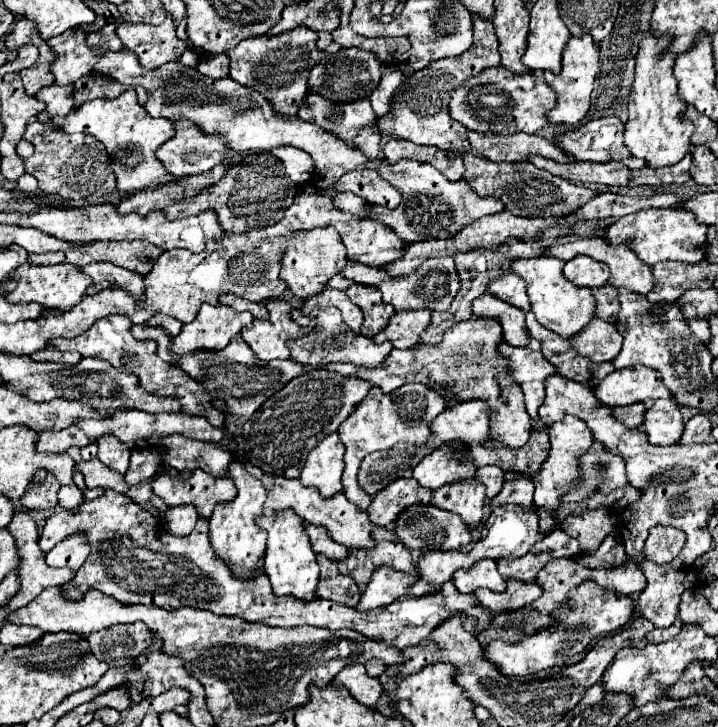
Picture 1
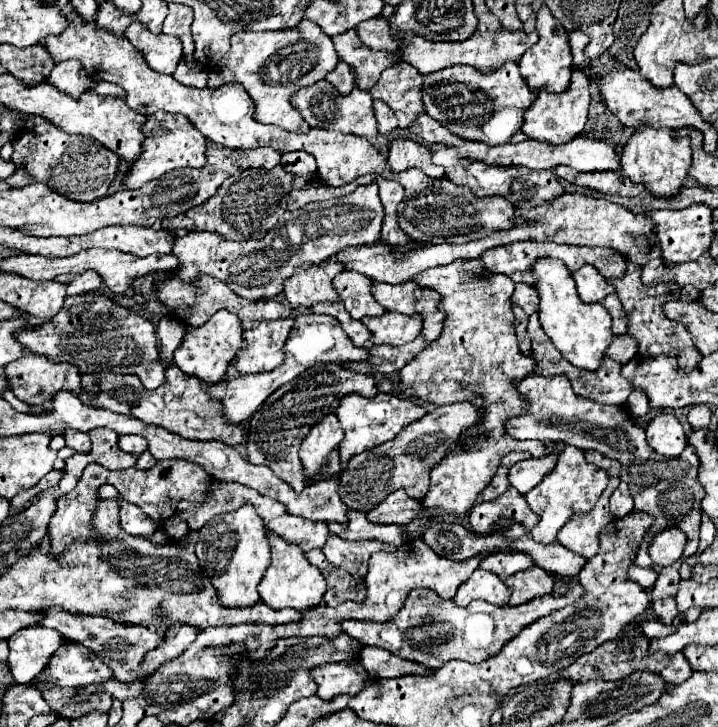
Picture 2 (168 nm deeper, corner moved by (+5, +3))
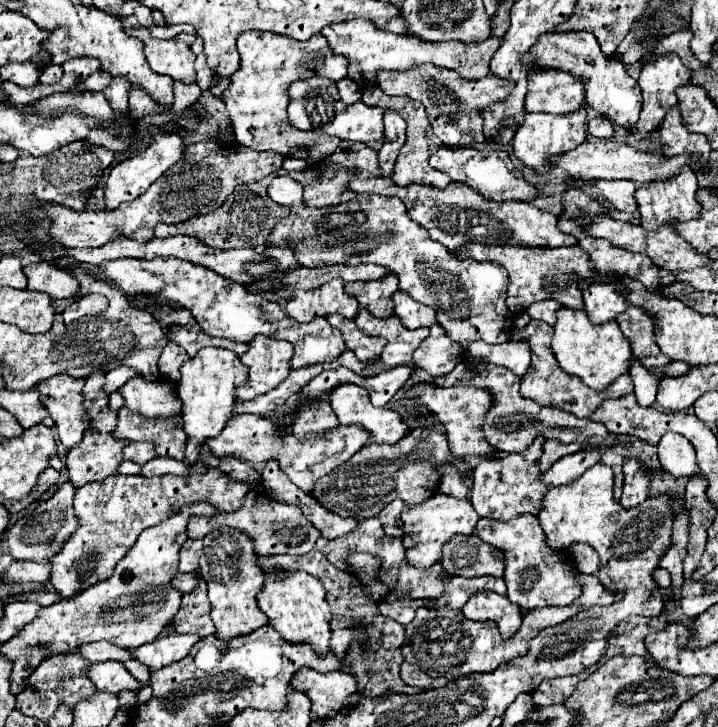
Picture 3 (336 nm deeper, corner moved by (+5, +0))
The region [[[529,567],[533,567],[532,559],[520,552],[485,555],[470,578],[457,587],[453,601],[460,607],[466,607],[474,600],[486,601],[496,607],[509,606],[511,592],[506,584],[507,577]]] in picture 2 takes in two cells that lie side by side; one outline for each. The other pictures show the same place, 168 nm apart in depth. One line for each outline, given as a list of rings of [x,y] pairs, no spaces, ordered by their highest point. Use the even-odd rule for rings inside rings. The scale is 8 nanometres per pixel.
[[[520,552],[485,555],[478,565],[483,571],[491,571],[497,575],[502,582],[506,582],[507,577],[515,573],[526,571],[529,567],[533,567],[532,559]]]
[[[476,568],[465,583],[457,587],[453,601],[460,607],[466,607],[471,601],[486,601],[496,607],[509,606],[511,592],[506,582],[502,582],[491,571]]]

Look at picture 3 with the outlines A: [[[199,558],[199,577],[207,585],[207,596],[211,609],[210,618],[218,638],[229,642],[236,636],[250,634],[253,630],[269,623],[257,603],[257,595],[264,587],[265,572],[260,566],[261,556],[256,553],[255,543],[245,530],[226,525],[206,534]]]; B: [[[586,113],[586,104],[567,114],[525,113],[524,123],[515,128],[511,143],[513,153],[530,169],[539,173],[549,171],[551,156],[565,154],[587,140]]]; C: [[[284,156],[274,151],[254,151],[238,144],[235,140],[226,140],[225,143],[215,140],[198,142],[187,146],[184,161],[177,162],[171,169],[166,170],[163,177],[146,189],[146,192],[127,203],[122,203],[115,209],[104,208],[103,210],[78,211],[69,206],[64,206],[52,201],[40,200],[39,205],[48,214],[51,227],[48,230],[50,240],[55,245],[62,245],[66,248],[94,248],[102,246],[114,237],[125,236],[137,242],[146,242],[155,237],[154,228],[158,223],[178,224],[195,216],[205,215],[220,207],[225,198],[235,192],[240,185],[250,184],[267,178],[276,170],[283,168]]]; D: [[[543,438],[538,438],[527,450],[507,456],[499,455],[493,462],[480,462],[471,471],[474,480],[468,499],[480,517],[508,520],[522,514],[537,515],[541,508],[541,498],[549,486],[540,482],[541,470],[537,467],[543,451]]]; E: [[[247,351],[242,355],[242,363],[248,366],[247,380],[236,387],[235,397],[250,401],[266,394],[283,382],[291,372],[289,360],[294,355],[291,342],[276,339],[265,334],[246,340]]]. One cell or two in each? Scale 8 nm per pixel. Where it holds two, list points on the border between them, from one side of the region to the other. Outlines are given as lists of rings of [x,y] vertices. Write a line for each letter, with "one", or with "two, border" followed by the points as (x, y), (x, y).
A: one
B: one
C: one
D: one
E: one

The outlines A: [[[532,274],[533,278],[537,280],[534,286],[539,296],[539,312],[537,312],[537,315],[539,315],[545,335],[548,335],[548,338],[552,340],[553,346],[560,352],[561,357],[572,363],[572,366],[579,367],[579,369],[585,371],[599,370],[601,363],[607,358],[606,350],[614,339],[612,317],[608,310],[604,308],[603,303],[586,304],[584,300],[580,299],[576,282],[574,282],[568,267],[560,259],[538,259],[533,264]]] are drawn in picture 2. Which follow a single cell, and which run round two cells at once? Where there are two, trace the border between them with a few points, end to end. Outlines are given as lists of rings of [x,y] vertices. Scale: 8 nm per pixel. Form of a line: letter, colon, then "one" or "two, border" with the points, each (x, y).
A: one

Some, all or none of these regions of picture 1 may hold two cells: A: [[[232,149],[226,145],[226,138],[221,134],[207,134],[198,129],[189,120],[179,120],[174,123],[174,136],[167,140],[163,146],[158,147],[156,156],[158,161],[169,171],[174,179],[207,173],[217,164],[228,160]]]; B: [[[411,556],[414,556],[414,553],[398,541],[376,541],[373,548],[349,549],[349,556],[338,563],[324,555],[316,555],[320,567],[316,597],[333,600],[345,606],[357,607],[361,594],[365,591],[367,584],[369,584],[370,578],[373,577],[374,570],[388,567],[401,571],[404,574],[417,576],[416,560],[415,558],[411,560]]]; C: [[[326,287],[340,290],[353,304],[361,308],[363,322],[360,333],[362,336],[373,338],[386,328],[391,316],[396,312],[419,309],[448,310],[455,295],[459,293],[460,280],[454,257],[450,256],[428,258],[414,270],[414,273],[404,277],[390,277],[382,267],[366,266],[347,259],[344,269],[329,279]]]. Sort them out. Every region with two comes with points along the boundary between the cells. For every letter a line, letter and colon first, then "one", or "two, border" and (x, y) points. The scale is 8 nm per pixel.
A: one
B: two, border (338, 563), (336, 565), (337, 569), (342, 574), (347, 575), (362, 592)
C: two, border (340, 274), (362, 284), (374, 285), (379, 290), (382, 300), (396, 311)

